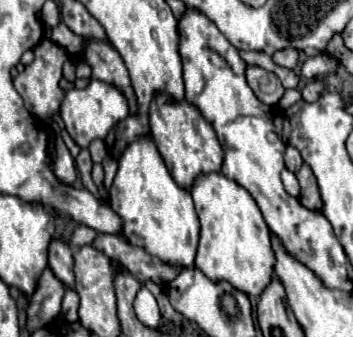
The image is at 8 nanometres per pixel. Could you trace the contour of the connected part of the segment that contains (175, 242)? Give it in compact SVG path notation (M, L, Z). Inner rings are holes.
M148 133L126 145L118 159L118 173L110 187L110 207L120 215L130 245L144 247L164 263L192 267L198 247L200 223L190 193L180 187L164 165Z

